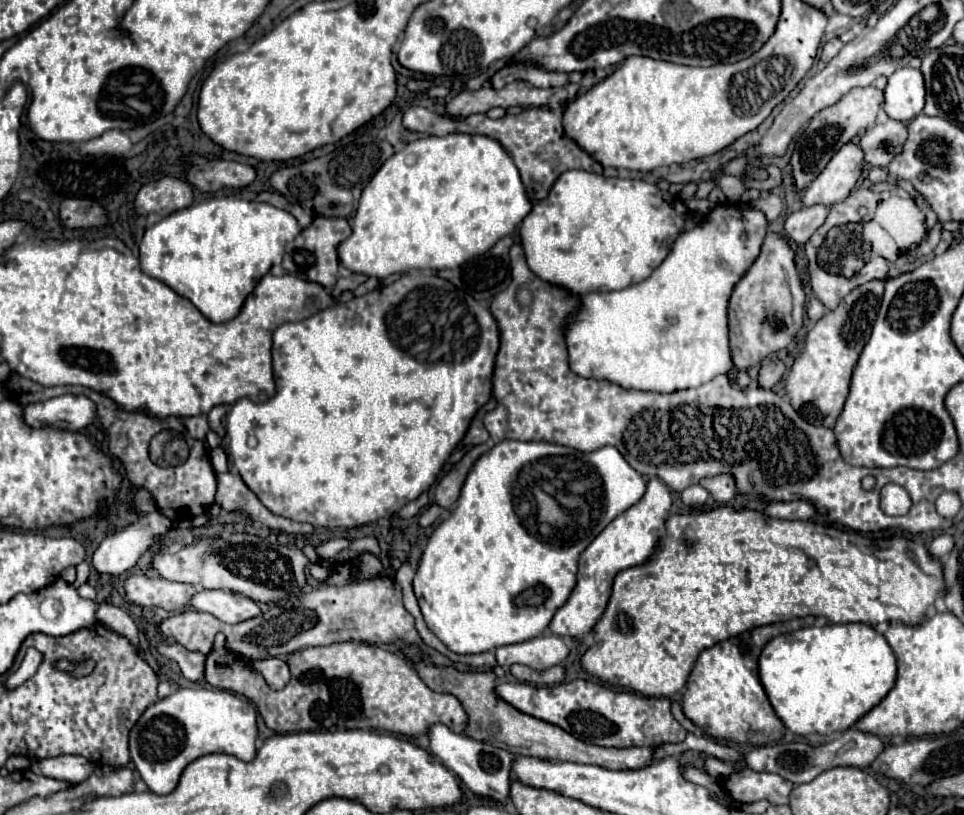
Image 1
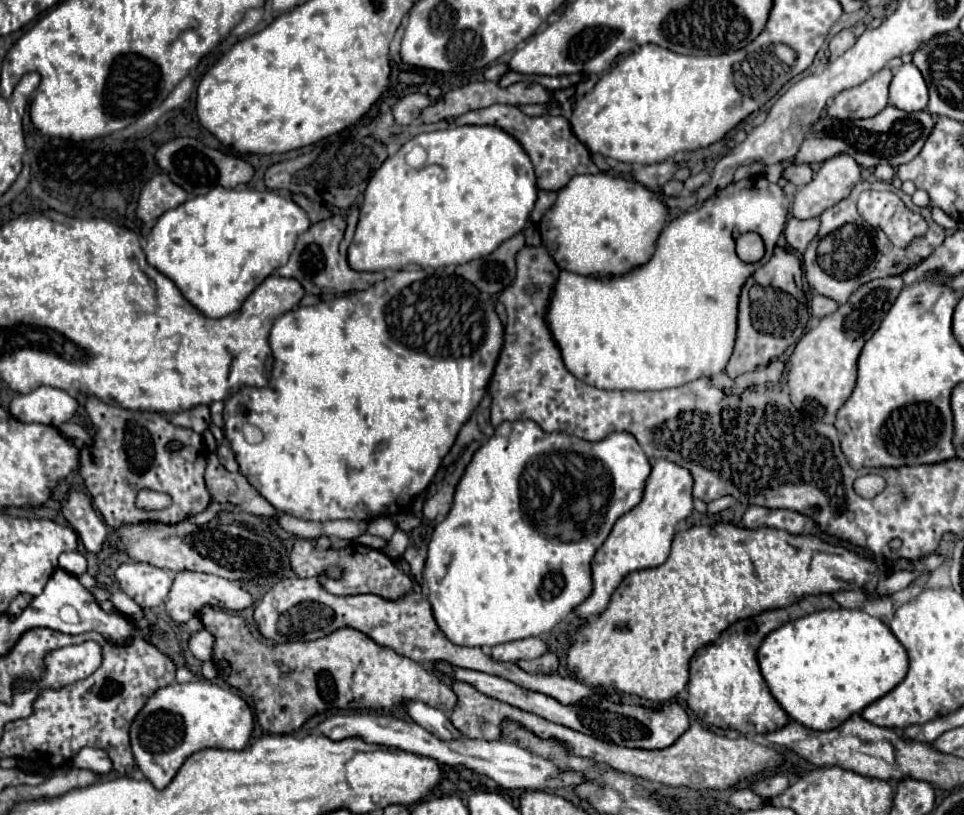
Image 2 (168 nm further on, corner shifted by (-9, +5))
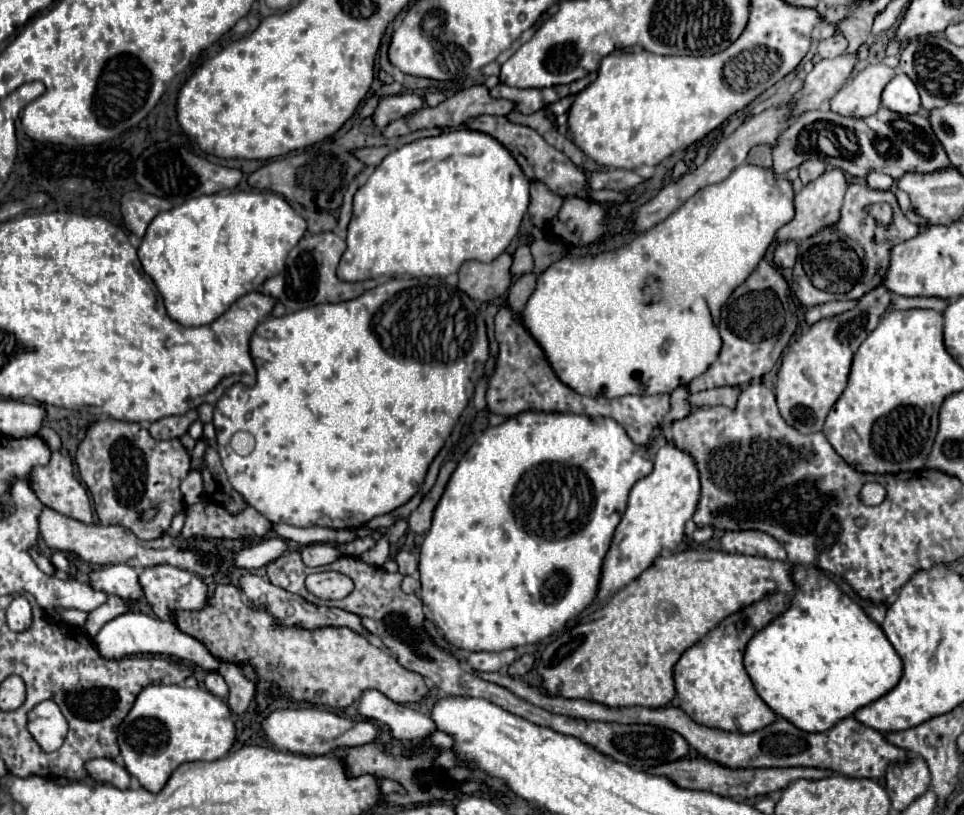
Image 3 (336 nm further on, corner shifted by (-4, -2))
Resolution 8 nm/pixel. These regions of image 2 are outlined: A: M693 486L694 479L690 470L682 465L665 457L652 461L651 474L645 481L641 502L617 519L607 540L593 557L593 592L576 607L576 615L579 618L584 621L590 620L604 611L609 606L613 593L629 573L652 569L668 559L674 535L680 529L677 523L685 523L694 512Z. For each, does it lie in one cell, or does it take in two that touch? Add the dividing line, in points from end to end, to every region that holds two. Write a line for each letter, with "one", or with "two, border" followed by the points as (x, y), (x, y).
A: one

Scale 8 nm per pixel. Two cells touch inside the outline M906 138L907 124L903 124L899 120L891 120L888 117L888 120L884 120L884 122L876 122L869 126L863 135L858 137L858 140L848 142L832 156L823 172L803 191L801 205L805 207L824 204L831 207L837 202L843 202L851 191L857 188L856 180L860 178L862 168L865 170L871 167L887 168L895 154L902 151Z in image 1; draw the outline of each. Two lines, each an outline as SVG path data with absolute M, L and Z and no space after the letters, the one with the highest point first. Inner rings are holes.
M899 120L876 122L858 137L858 144L864 150L864 159L868 168L887 168L895 154L902 151L907 138L907 124Z
M858 140L850 141L832 156L818 178L805 188L801 205L824 204L831 207L837 202L843 202L857 188L856 180L860 178L862 168L868 168L864 150Z

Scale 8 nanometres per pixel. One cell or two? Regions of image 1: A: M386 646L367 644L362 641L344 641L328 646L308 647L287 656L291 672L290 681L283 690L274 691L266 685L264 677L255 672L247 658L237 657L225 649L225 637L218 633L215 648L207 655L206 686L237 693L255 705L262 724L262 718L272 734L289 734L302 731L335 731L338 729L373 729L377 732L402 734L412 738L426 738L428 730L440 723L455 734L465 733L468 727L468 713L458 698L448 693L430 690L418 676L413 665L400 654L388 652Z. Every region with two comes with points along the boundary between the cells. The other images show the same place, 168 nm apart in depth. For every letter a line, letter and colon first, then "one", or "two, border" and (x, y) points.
A: one

